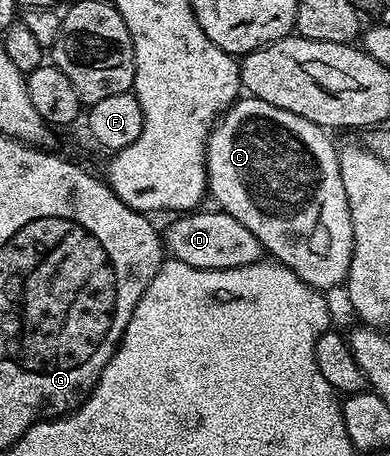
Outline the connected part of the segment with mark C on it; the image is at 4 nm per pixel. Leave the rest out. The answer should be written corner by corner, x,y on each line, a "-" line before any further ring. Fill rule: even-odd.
243,95
215,122
207,140
207,187
210,196
215,196
214,204
233,215
237,223
245,223
274,260
324,291
346,282
355,242
349,199
345,199
345,183
341,183
339,150
331,137
328,130
293,115
293,111
281,111
265,99

